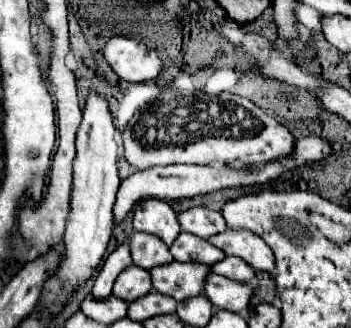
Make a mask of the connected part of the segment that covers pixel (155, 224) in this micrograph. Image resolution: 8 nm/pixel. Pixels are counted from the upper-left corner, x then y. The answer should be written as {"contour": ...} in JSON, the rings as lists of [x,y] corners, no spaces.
{"contour":[[[149,198],[135,206],[133,228],[137,232],[147,232],[161,238],[167,246],[171,246],[181,232],[181,226],[177,222],[177,214],[173,212],[173,208],[167,202],[155,200],[155,198]]]}

